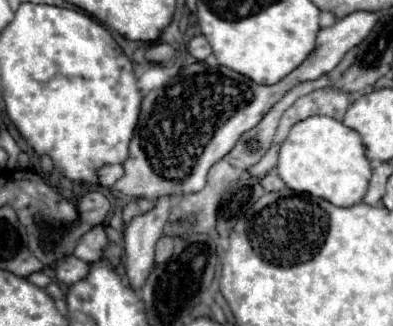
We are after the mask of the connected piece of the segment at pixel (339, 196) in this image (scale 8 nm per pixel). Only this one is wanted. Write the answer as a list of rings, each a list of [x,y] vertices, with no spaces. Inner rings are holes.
[[[309,116],[291,128],[281,144],[277,172],[291,190],[325,198],[335,206],[361,202],[371,180],[371,166],[359,134],[329,116]]]

